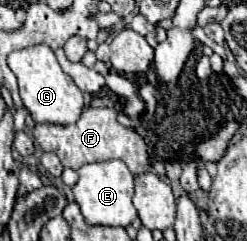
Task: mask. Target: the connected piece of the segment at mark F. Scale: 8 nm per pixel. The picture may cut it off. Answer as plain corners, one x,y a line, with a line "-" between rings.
86,107
74,125
36,123
34,143
40,151
56,153
62,165
70,169
80,169
86,163
96,163
106,159
122,159
134,175
142,175
148,167
146,141
134,129
128,129
118,123
114,107
98,107
98,109

